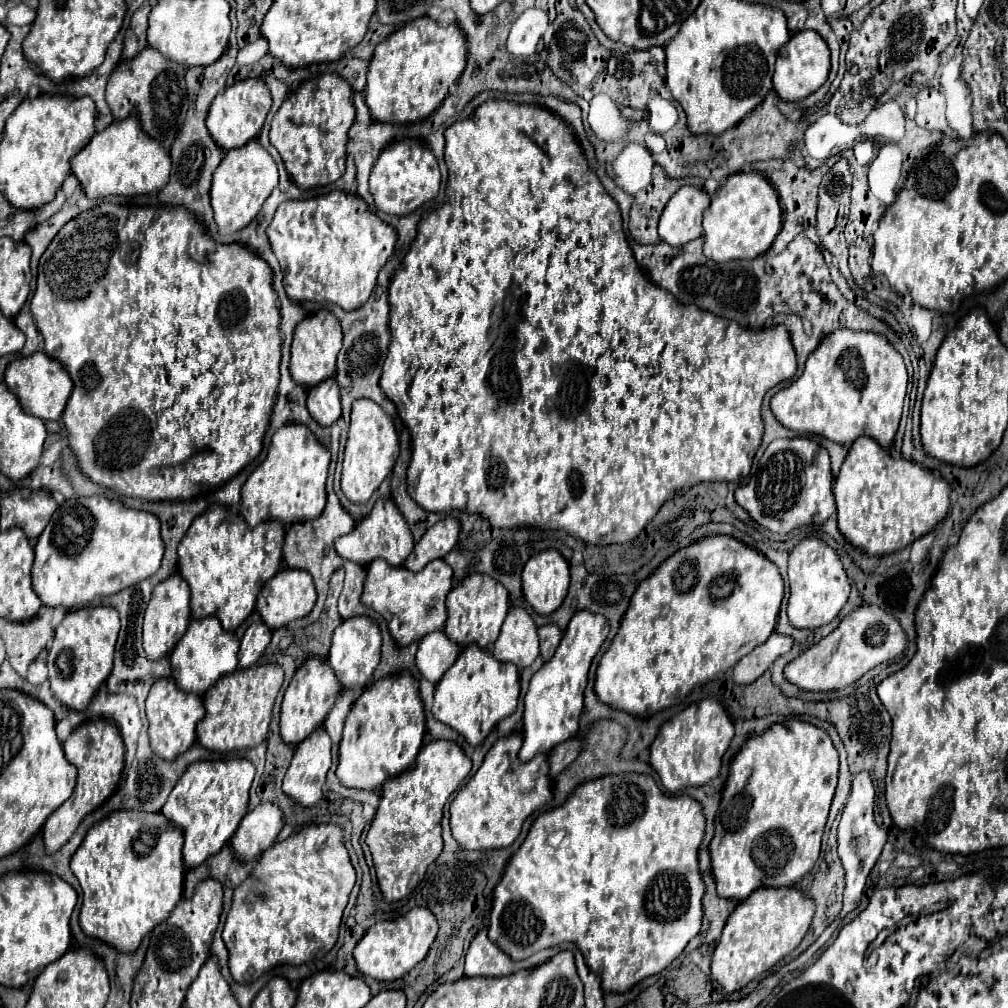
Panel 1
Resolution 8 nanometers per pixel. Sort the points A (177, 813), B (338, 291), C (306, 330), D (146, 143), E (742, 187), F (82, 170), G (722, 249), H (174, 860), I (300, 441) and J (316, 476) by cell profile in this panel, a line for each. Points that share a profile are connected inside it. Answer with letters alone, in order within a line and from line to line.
A
B
C
D F
E G
H
I J

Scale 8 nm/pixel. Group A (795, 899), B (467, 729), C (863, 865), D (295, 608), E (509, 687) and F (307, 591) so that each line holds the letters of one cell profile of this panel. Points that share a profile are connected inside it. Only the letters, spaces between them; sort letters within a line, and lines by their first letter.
A
B E
C
D F

